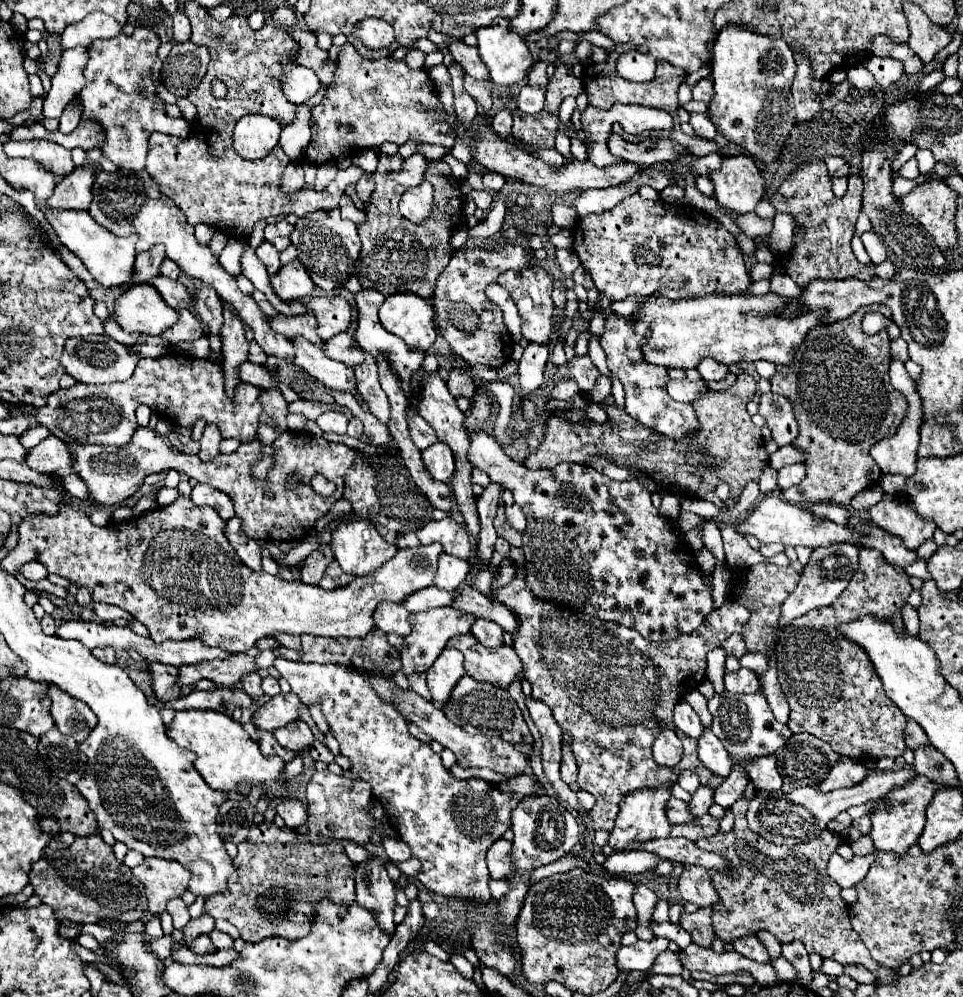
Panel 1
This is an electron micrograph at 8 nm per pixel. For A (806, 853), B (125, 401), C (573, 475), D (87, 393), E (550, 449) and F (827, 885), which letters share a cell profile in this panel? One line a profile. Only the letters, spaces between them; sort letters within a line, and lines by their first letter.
A F
B D
C
E

